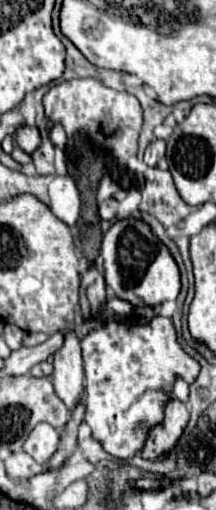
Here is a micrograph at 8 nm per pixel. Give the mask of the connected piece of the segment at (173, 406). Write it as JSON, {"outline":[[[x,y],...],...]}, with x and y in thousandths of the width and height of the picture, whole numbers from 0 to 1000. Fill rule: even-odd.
{"outline":[[[782,778],[764,790],[755,829],[690,841],[671,873],[653,880],[662,900],[727,900],[810,876],[829,853],[847,849],[875,825],[875,798],[819,778]]]}

